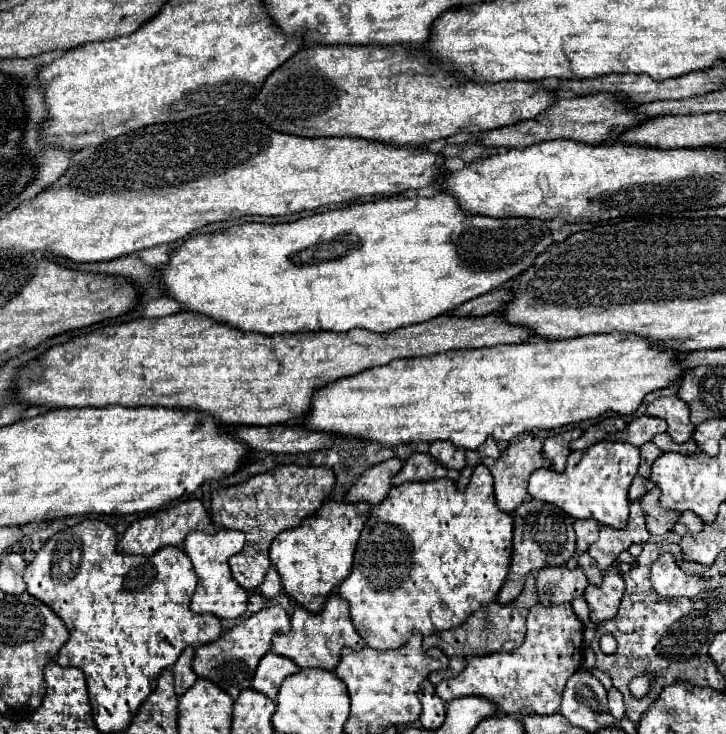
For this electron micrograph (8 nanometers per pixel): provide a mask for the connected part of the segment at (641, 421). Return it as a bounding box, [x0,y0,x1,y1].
[607,414,667,448]

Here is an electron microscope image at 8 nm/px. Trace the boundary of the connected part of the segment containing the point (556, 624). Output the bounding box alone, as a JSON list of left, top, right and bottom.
[437,604,583,714]

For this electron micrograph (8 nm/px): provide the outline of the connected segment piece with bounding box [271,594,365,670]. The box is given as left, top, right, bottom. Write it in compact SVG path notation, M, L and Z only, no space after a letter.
M331 594L327 598L323 610L317 612L317 614L311 614L303 606L295 604L295 610L293 610L293 616L291 616L291 630L287 634L277 634L273 638L271 652L291 658L301 668L315 666L315 668L335 670L343 646L359 650L359 648L365 646L365 642L357 634L357 630L355 630L355 626L351 622L349 602L345 598L341 598L341 596L337 596L337 594Z

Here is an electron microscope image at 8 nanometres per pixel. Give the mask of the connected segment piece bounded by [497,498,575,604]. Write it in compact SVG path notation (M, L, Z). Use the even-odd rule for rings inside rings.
M527 500L513 512L515 526L513 526L513 554L509 564L509 574L505 578L503 588L499 590L497 602L507 604L513 602L519 592L523 590L525 576L533 570L541 570L543 566L563 566L575 552L575 532L573 532L573 518L559 510L557 506L543 502L543 500Z

